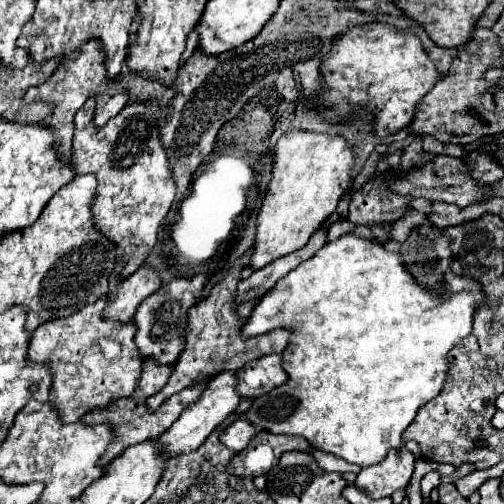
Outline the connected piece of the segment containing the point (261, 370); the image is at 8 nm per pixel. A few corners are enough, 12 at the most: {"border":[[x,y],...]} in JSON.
{"border":[[281,354],[251,360],[237,372],[239,394],[257,398],[287,382]]}

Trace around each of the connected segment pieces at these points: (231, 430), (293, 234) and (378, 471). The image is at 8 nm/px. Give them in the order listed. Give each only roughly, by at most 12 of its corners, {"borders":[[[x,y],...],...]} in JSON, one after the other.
{"borders":[[[239,418],[221,432],[221,442],[241,452],[257,434],[249,420]],[[341,134],[279,138],[255,270],[299,250],[351,190]],[[391,452],[363,468],[355,486],[371,498],[391,496],[407,486],[413,454]]]}

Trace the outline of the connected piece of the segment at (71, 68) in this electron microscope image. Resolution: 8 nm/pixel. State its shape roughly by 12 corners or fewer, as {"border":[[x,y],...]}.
{"border":[[95,38],[23,98],[53,100],[49,124],[69,150],[75,112],[97,100],[105,126],[129,102],[121,76],[109,80]]}

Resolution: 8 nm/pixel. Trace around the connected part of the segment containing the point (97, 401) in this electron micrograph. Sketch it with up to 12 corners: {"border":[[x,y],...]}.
{"border":[[107,296],[41,324],[29,360],[51,362],[63,422],[131,396],[135,322]]}

